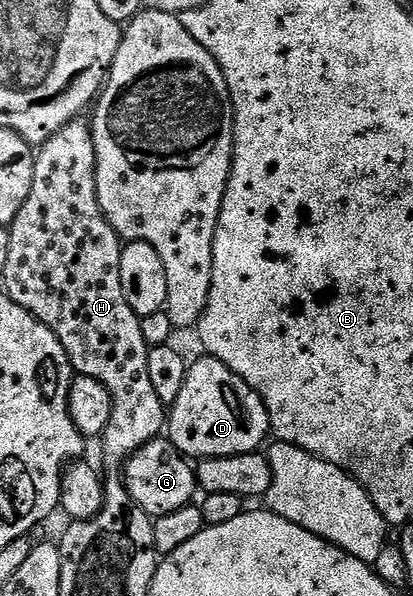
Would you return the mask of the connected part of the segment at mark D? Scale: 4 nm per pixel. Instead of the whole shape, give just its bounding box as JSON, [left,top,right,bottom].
[165,354,271,461]

